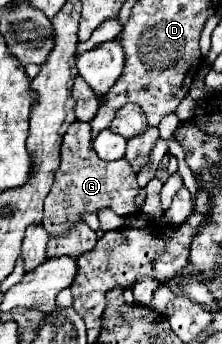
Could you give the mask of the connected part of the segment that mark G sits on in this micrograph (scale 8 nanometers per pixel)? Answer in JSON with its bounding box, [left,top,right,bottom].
[42,122,140,236]

